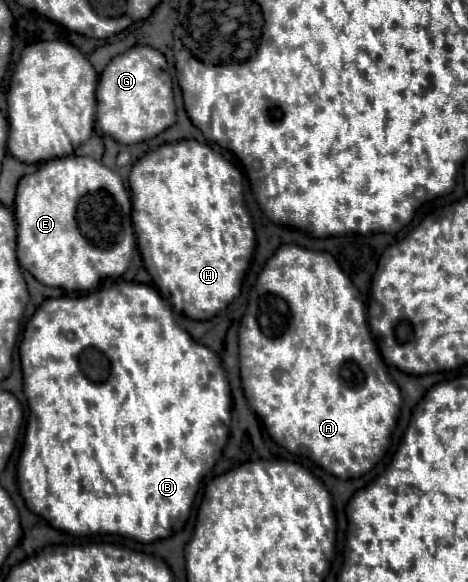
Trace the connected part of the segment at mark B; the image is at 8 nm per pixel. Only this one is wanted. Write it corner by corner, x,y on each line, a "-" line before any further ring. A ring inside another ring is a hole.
117,282
109,288
101,288
97,292
91,292
91,294
85,294
85,296
77,296
77,298
69,298
69,296
61,296
61,298
49,298
43,306
37,308
37,312
31,316
31,320
27,322
25,330
23,332
23,340
21,340
21,346
19,346
19,354
21,354
21,368
23,372
23,390
25,390
25,396
27,396
27,404
29,404
30,416
27,421
27,434
25,434
25,444
23,444
23,450
21,450
21,458
19,458
19,466
17,466
17,482
19,482
19,490
21,490
21,496
27,504
27,508
31,512
35,512
37,516
45,518
53,528
57,530
63,530
67,534
75,534
75,536
87,536
87,534
121,534
121,536
129,536
137,542
153,542
153,540
161,540
161,538
169,538
173,536
177,530
181,530
189,518
189,512
191,512
191,504
193,504
193,498
199,490
199,484
201,480
209,474
209,470
213,468
213,464
221,458
223,454
223,448
227,444
227,438
229,438
229,426
231,426
231,388
229,388
229,382
225,386
225,370
221,366
221,360
219,356
209,350
207,346
195,342
173,318
173,308
167,300
163,300
163,297
155,287
147,286
147,284
140,284
135,282

